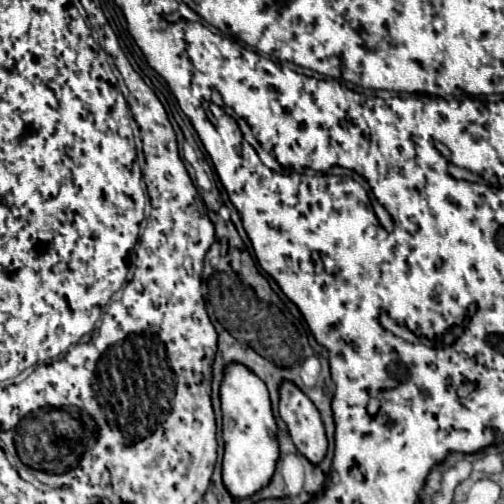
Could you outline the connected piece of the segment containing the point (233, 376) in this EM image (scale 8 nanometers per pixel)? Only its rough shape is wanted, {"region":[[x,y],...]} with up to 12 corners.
{"region":[[225,371],[223,483],[249,499],[271,483],[277,423],[265,383]]}

